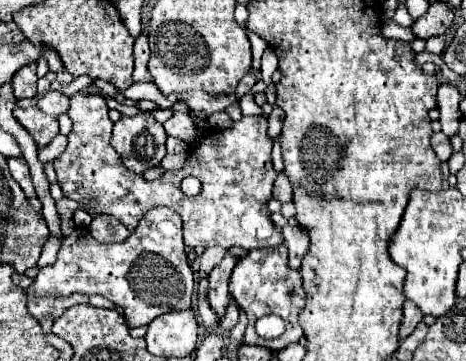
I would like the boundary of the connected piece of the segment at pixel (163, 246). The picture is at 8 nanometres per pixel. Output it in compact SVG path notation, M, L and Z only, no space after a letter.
M169 207L151 209L145 213L137 229L121 243L99 243L81 227L75 227L75 231L63 239L57 261L39 269L39 275L25 293L27 297L55 295L57 299L73 293L99 293L123 309L125 321L131 329L149 325L163 313L189 309L193 273L187 265L181 217Z

